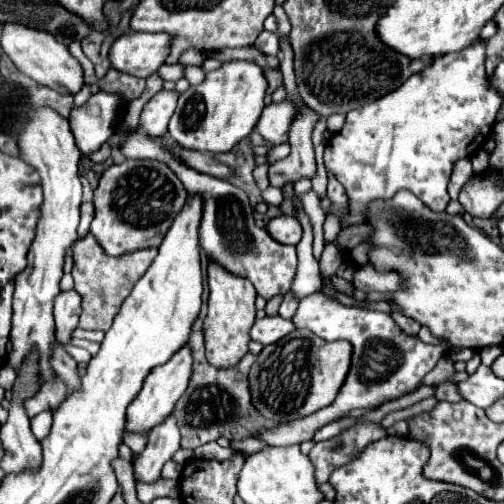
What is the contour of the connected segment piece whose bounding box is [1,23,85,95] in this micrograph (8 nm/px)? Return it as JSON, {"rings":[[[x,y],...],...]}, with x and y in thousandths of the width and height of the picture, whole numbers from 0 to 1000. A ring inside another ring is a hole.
{"rings":[[[10,46],[2,93],[42,145],[58,149],[77,169],[89,169],[89,173],[97,173],[121,188],[149,188],[169,169],[161,125],[137,105],[137,97],[129,89],[109,81],[109,73],[101,73],[89,62],[58,58],[58,54],[34,50],[34,46]]]}

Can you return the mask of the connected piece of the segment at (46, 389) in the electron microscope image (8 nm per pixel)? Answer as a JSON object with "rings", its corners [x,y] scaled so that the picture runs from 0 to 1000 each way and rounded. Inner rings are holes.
{"rings":[[[109,748],[101,760],[81,768],[81,776],[65,788],[65,796],[50,800],[50,815],[58,819],[58,827],[69,827],[81,815],[109,812],[129,792],[129,784],[133,784],[133,772],[129,772],[125,756],[117,748]],[[109,784],[113,784],[113,792],[109,792]]]}

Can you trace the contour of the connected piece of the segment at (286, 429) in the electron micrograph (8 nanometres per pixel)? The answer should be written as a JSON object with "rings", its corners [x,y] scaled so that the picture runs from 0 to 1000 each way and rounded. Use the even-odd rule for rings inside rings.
{"rings":[[[625,577],[597,593],[593,613],[581,625],[581,641],[585,649],[617,653],[645,677],[661,673],[696,677],[700,720],[681,772],[653,808],[641,808],[605,831],[562,839],[534,855],[518,855],[518,871],[530,875],[534,883],[581,883],[613,875],[633,847],[688,823],[696,812],[740,808],[823,776],[835,764],[835,752],[863,728],[871,708],[883,704],[883,688],[843,685],[839,677],[831,677],[831,669],[804,665],[792,653],[792,645],[776,633],[776,625],[716,609],[685,609],[673,597],[657,593],[653,585],[641,585],[637,577]]]}

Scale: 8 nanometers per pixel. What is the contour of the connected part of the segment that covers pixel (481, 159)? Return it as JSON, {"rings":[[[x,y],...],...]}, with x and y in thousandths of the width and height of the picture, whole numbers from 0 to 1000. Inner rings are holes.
{"rings":[[[950,296],[938,312],[935,312],[935,323],[938,323],[938,335],[942,343],[958,343],[966,331],[970,331],[970,304],[962,296]]]}

